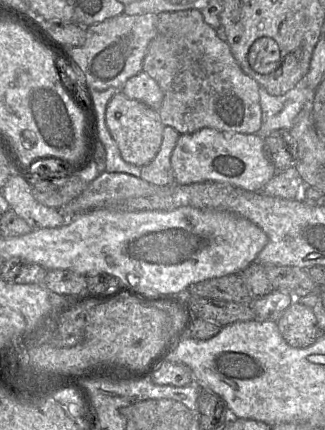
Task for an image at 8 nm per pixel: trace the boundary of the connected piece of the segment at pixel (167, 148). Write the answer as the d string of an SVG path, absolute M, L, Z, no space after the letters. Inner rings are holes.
M164 126L160 149L155 158L141 168L141 179L155 185L175 184L171 155L180 135L173 127Z

